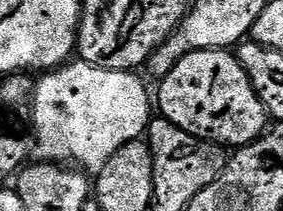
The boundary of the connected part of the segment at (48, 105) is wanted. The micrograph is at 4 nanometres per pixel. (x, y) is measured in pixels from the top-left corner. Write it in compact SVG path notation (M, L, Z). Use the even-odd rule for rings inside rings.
M79 59L45 72L35 86L32 108L32 131L37 156L45 162L69 163L96 175L107 164L112 153L141 138L149 128L154 115L152 95L138 77L133 72L100 69Z

